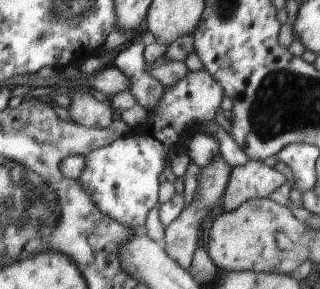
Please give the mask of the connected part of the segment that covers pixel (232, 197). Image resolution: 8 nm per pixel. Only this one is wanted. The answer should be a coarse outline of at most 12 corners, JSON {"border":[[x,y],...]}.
{"border":[[249,160],[230,169],[220,204],[268,198],[285,175]]}

